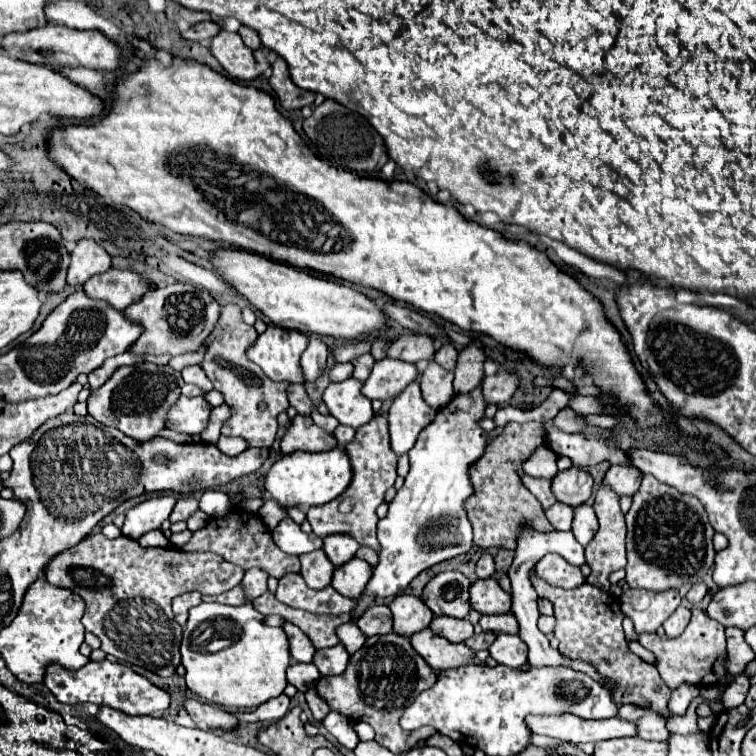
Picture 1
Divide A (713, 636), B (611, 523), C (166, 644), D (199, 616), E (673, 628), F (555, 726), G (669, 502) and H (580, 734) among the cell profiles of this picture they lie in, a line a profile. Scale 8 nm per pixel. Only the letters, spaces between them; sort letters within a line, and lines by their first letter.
A
B
C
D
E
F H
G

